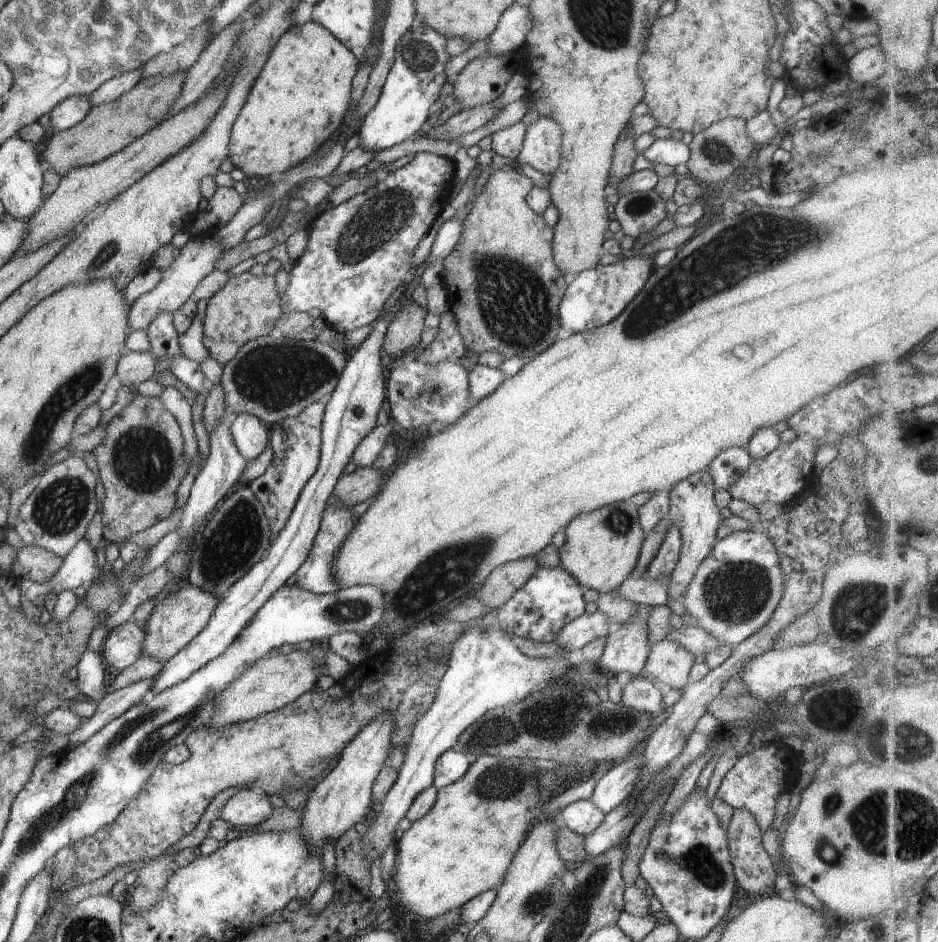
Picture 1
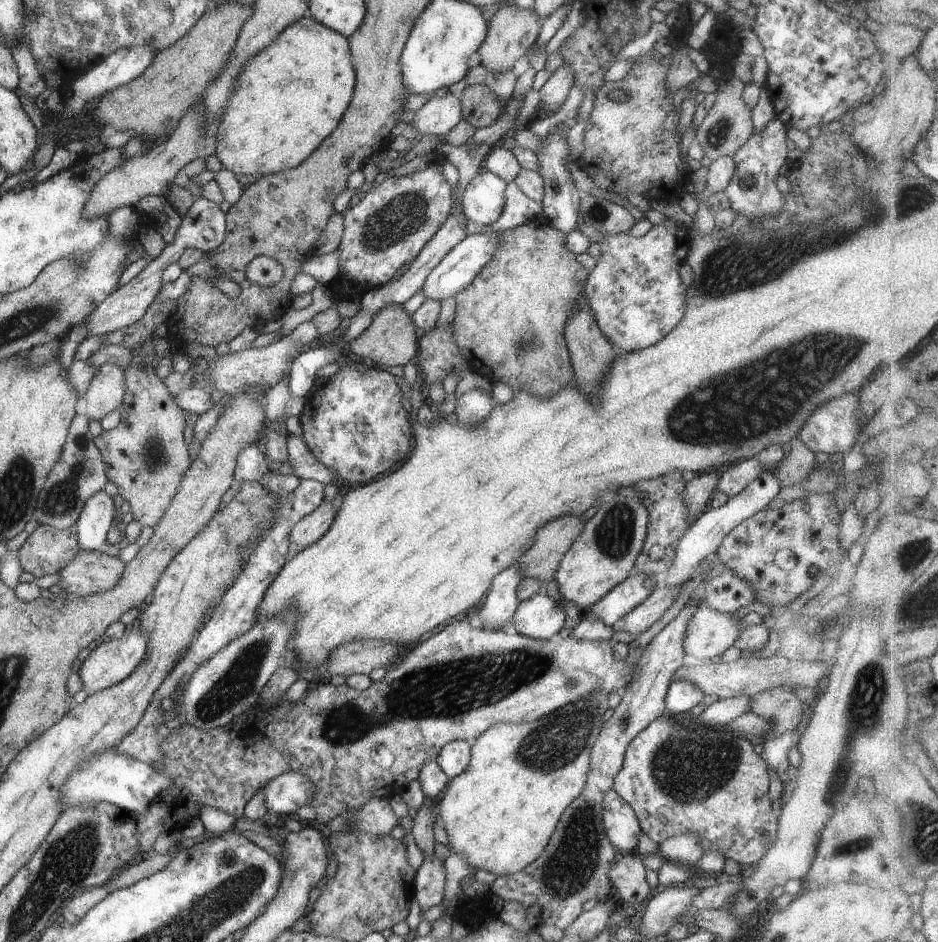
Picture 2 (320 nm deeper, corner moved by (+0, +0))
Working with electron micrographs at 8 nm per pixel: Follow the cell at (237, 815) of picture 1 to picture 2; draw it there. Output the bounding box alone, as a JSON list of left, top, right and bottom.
[262,772,316,814]

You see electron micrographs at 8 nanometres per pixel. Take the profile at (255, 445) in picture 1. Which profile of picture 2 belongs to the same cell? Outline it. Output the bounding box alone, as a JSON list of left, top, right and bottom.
[233,442,268,482]

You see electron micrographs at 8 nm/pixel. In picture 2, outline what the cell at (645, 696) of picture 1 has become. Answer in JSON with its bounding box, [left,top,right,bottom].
[663,680,703,717]

